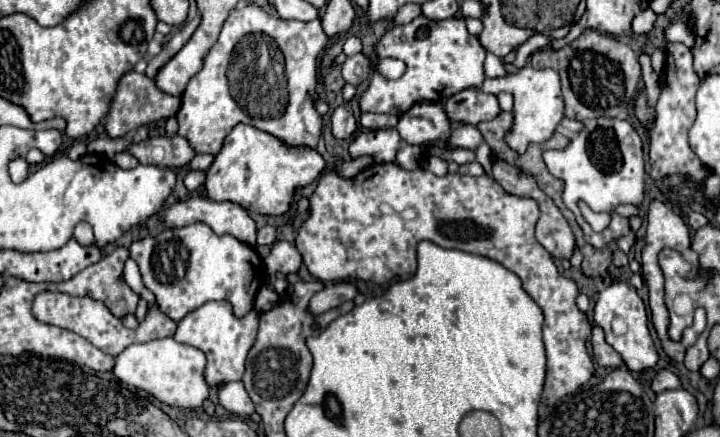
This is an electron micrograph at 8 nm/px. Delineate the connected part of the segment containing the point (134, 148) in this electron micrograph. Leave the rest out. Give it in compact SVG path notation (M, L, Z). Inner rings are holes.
M179 134L175 136L153 136L139 144L131 144L129 152L141 162L159 168L181 168L195 156L193 148Z

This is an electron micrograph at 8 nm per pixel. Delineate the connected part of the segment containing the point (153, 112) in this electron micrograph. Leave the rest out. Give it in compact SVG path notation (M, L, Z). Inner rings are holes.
M129 70L117 82L115 96L109 104L105 130L107 130L109 136L125 136L125 134L135 132L139 126L147 126L147 124L153 124L153 122L167 120L169 116L177 114L179 106L181 106L181 98L175 98L175 96L169 96L169 94L161 92L151 78L147 78L145 74L139 74L135 70Z

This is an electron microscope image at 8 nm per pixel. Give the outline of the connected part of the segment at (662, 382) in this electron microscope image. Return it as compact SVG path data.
M661 370L655 378L653 378L653 382L651 382L651 388L653 388L653 392L663 392L663 390L669 390L669 388L679 388L681 386L681 382L679 382L679 378L671 372L671 370Z

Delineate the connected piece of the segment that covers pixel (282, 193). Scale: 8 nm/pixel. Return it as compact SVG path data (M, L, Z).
M237 124L223 140L219 154L207 170L205 192L211 200L231 200L249 212L279 216L289 210L293 192L313 182L323 168L325 162L313 148L287 148L275 136L255 126Z

